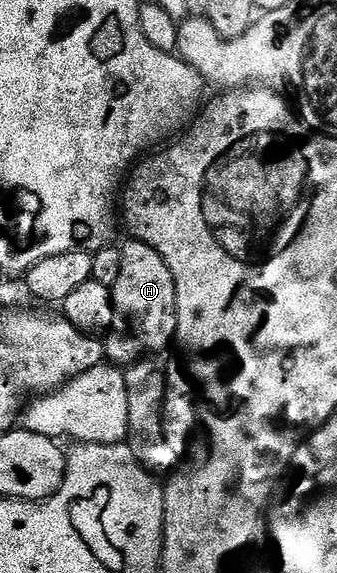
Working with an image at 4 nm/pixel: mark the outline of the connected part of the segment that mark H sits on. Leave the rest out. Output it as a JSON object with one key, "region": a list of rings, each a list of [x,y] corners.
{"region":[[[127,240],[121,246],[123,275],[113,288],[115,315],[105,338],[105,354],[114,365],[127,368],[175,342],[177,332],[177,292],[169,264],[149,244]]]}

